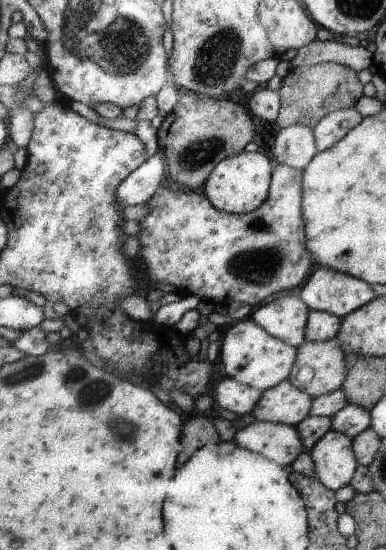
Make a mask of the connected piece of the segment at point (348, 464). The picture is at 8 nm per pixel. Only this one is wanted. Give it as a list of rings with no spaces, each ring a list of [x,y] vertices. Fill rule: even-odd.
[[[330,430],[311,451],[317,478],[330,490],[338,491],[350,485],[358,469],[353,439]]]

